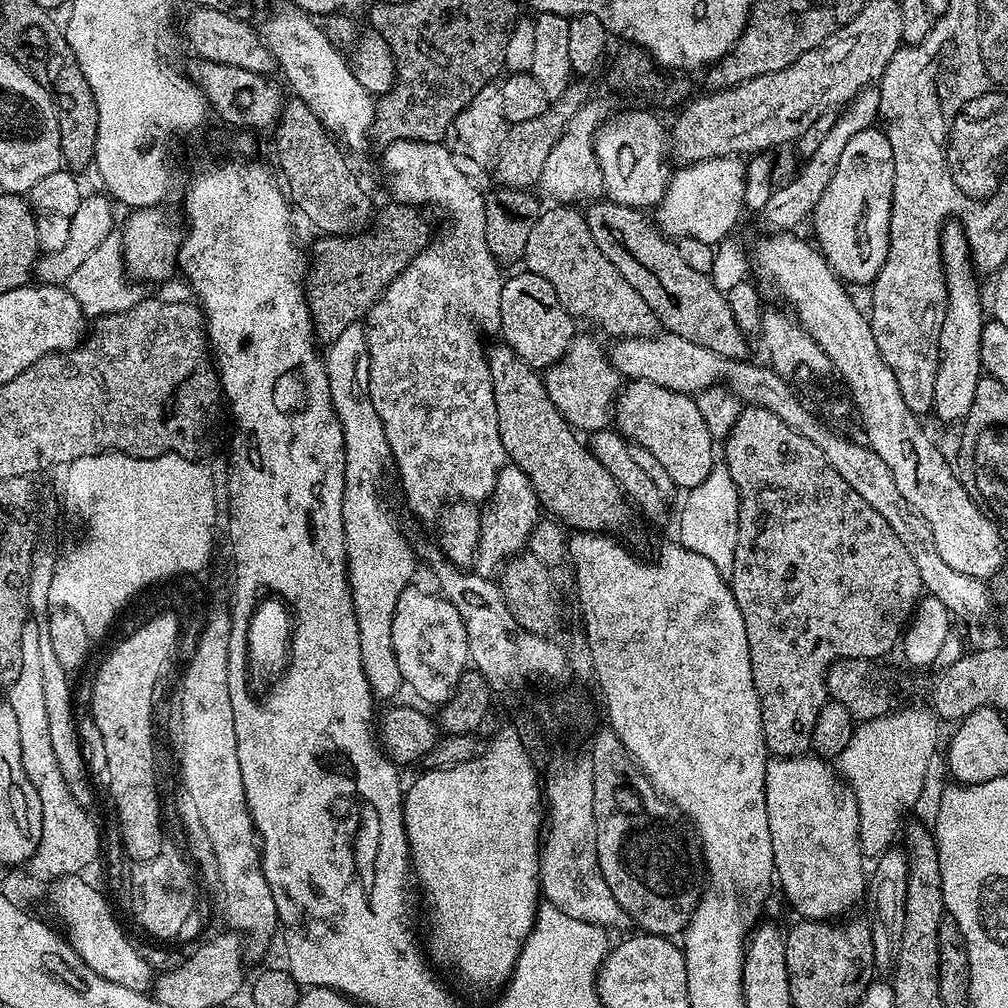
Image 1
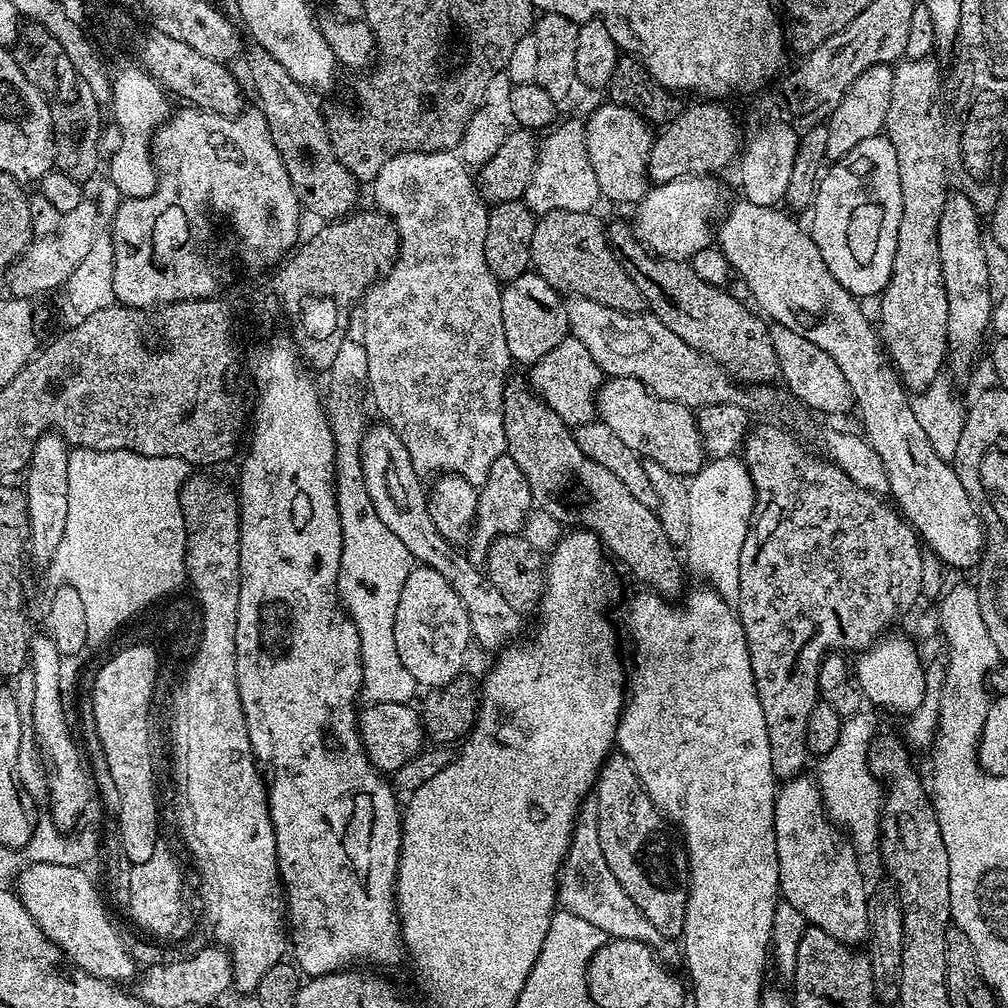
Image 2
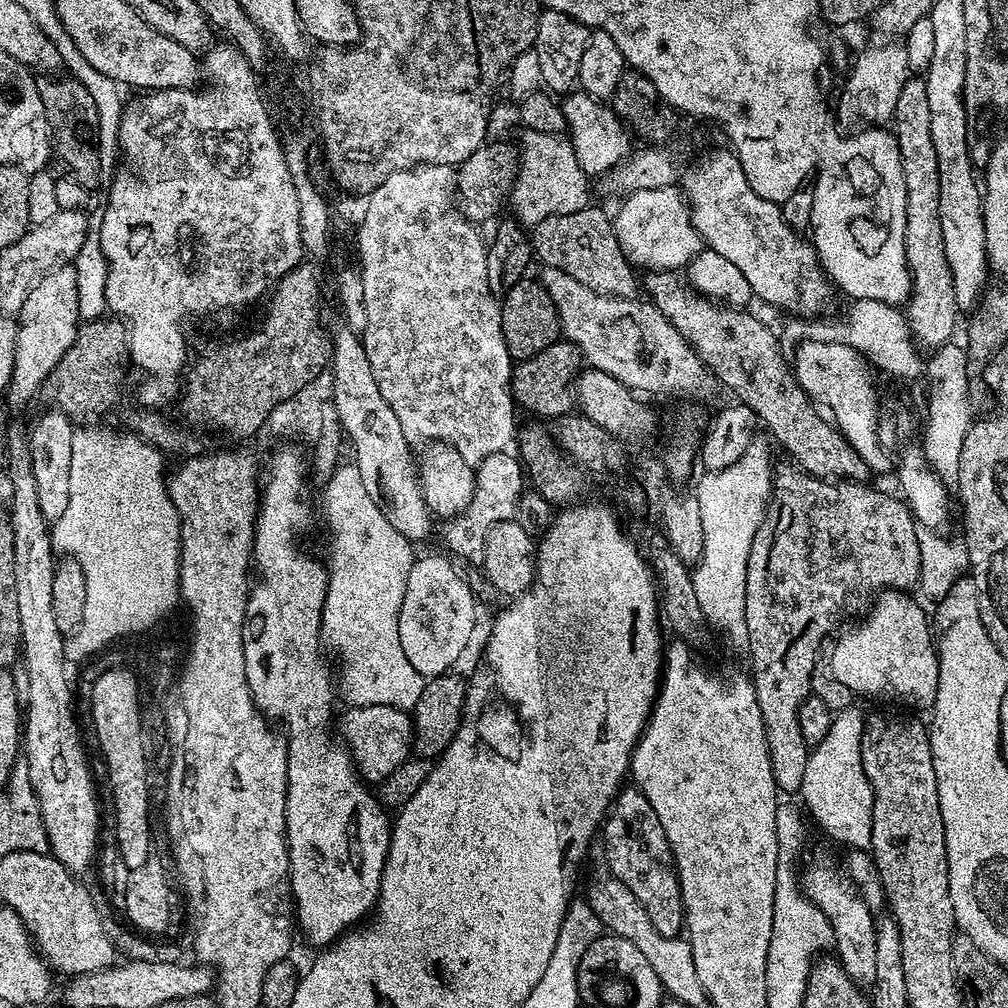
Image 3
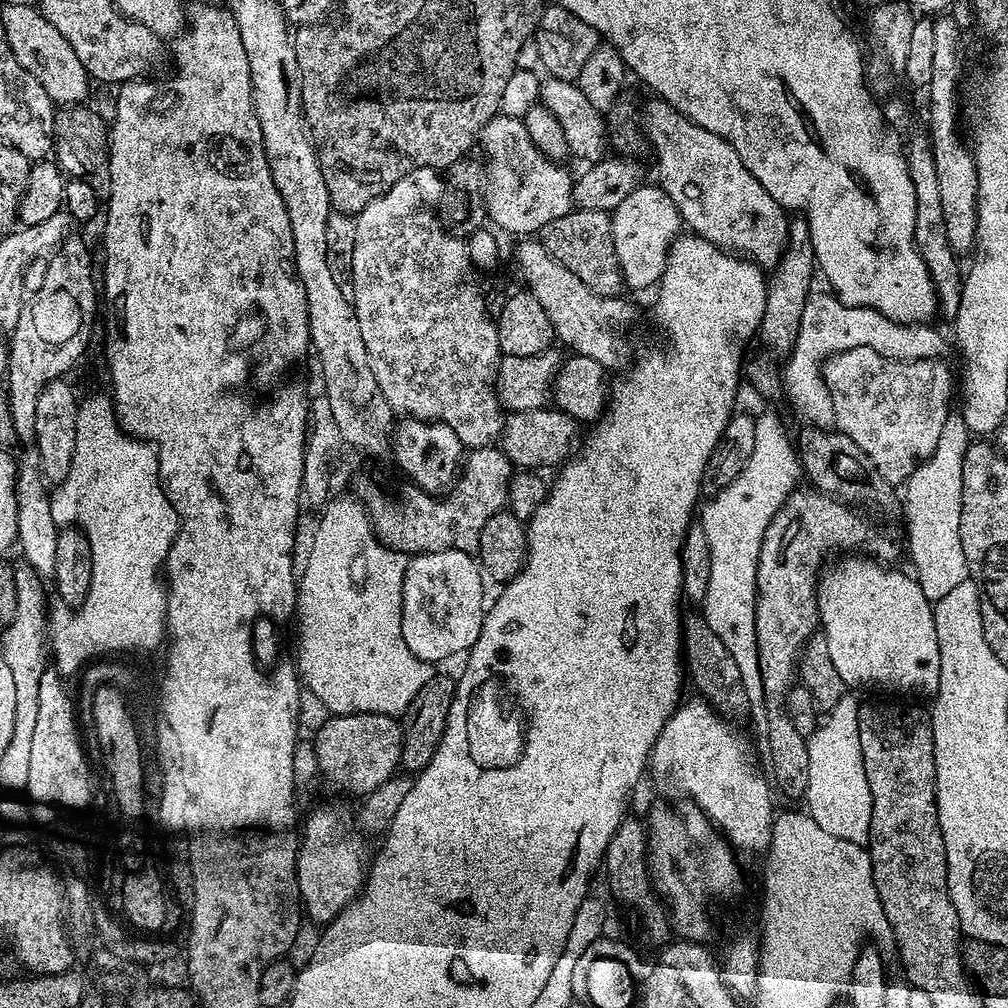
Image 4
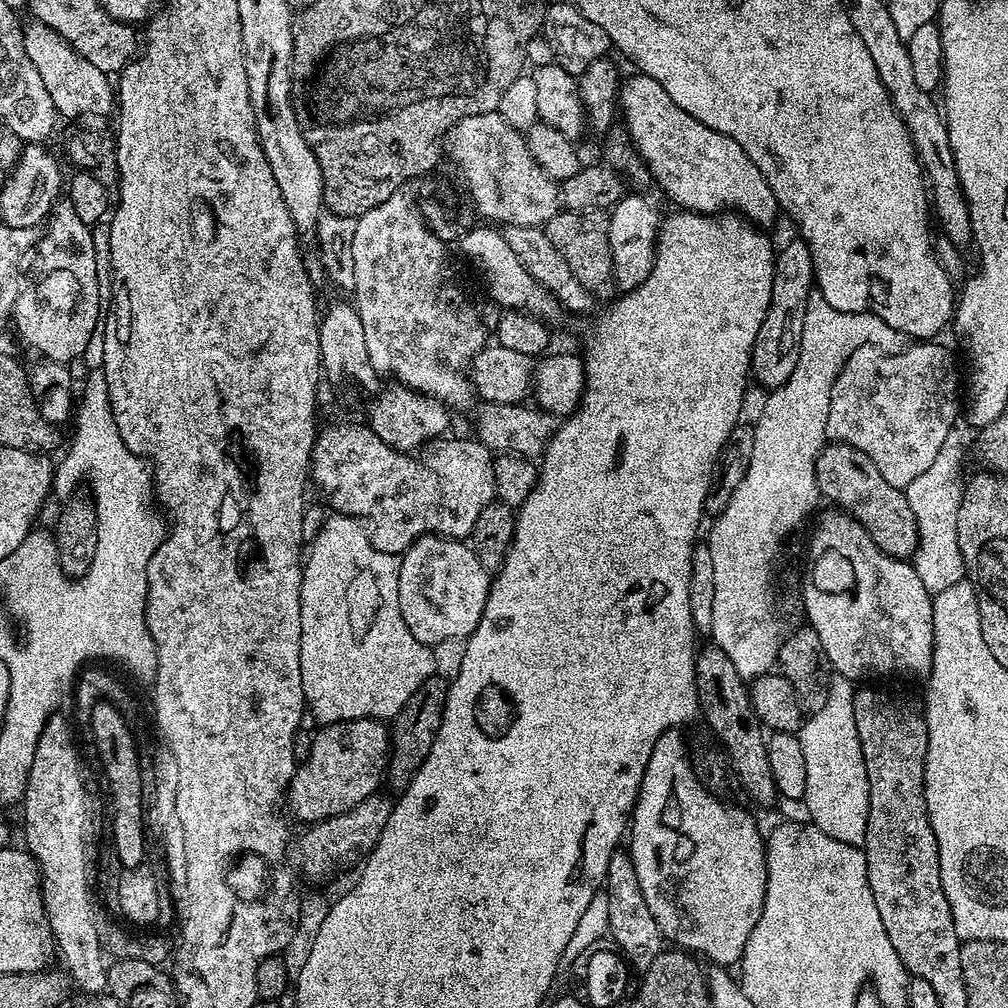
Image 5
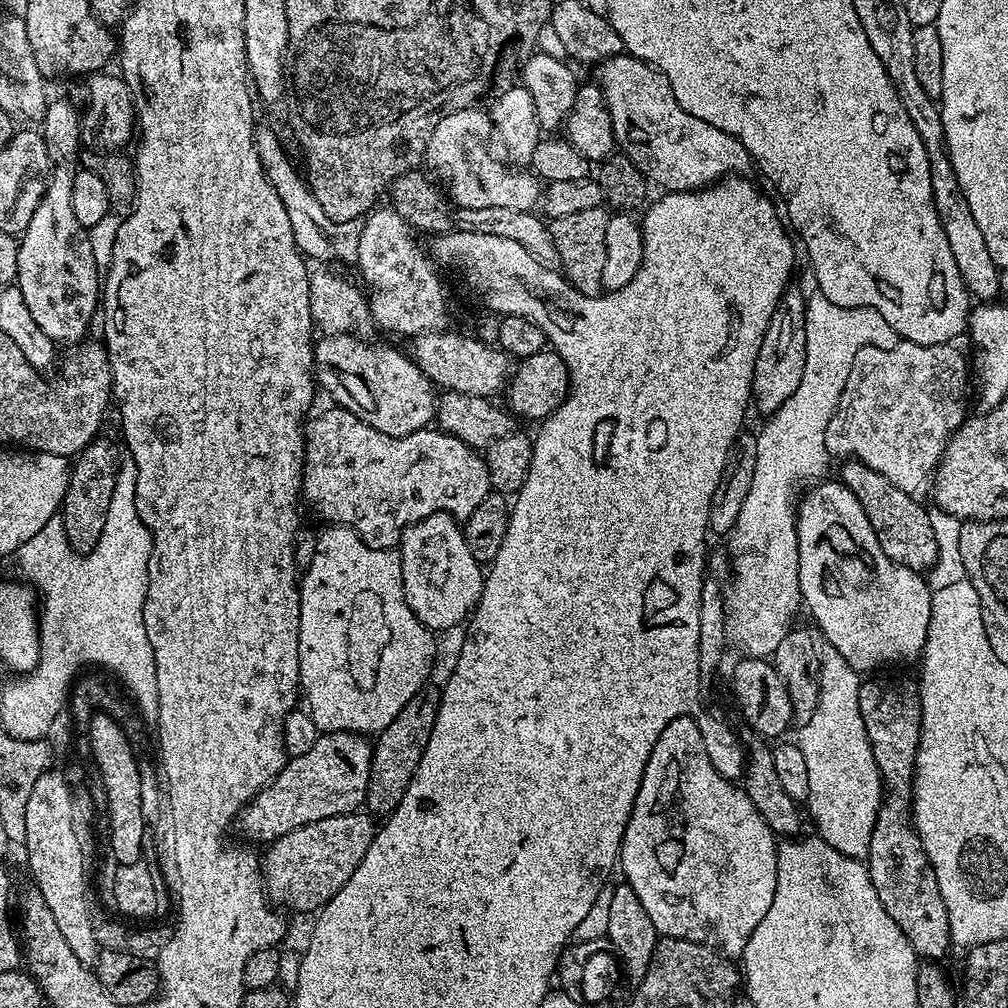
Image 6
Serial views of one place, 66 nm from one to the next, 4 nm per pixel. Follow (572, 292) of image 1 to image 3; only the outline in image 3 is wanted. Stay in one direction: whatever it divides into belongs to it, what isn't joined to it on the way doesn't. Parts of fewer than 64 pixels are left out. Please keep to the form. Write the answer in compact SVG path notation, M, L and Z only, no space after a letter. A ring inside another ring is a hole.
M589 206L574 214L558 214L535 225L530 232L531 250L541 265L557 268L570 278L578 278L582 286L590 286L598 294L635 297L638 276L618 246L614 220L600 208Z

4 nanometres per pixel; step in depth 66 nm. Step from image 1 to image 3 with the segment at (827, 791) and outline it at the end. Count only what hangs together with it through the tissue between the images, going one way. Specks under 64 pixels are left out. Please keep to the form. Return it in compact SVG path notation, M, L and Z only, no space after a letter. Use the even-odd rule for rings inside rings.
M820 864L817 868L810 869L805 876L803 873L802 891L812 903L817 904L822 914L826 914L832 927L834 952L846 974L858 985L872 986L875 982L877 958L875 946L877 921L874 919L873 909L869 908L851 879L843 871L840 872Z

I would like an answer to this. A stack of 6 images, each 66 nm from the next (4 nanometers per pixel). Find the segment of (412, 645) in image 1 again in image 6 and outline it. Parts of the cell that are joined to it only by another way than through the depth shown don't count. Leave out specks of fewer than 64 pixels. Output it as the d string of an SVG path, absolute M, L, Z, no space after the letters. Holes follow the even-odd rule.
M435 512L422 518L417 524L409 524L400 538L398 545L400 565L402 566L402 582L404 583L404 601L410 610L422 622L425 628L452 628L455 624L463 625L471 617L476 603L484 589L485 573L482 565L470 554L470 546L466 546L463 527L451 512Z

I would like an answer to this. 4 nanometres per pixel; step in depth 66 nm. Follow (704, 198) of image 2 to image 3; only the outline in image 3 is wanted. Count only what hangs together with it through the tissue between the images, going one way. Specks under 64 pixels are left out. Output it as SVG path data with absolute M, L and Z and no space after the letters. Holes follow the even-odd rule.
M679 187L655 188L654 190L637 190L623 197L621 206L614 212L614 227L618 246L628 263L643 270L680 270L701 251L702 241L692 225L692 213Z

